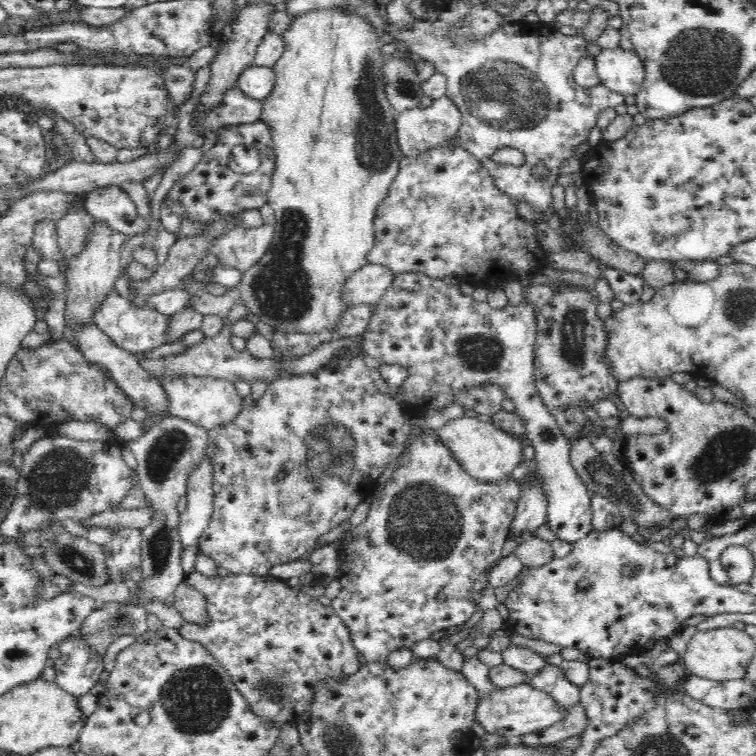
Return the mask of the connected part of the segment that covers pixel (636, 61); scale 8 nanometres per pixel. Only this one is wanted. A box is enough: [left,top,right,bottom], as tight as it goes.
[596,49,645,96]

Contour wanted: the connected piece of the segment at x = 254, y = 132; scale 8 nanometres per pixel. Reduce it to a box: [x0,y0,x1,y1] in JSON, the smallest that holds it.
[169,121,276,221]

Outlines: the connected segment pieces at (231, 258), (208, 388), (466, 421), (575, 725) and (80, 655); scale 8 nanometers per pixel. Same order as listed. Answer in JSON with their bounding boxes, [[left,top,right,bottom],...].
[[211,224,274,272],[161,377,243,431],[433,415,523,485],[516,701,588,747],[54,631,104,699]]

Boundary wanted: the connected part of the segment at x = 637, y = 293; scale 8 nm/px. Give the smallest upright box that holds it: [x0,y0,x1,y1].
[603,266,645,305]

